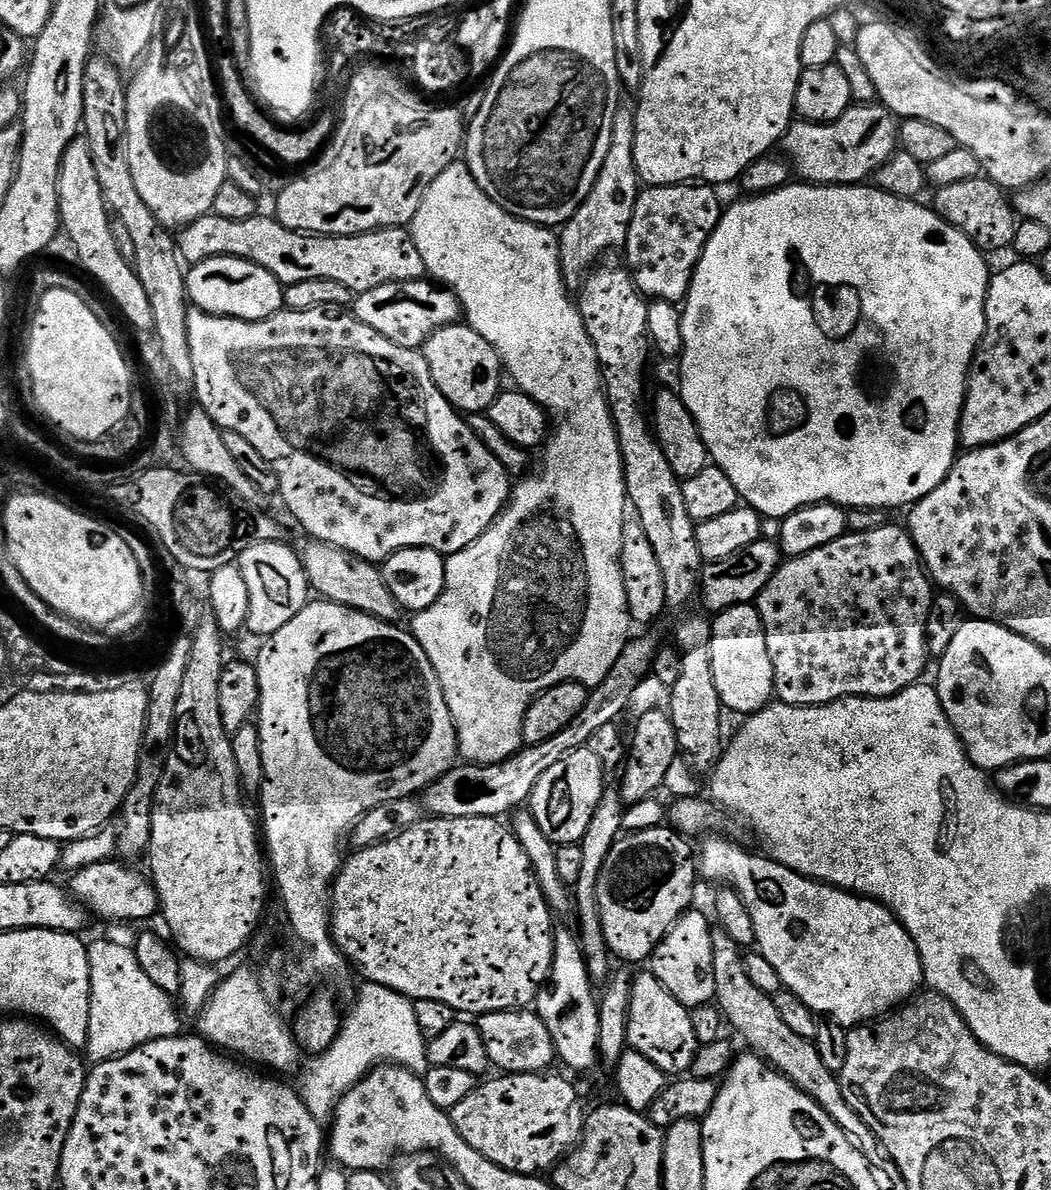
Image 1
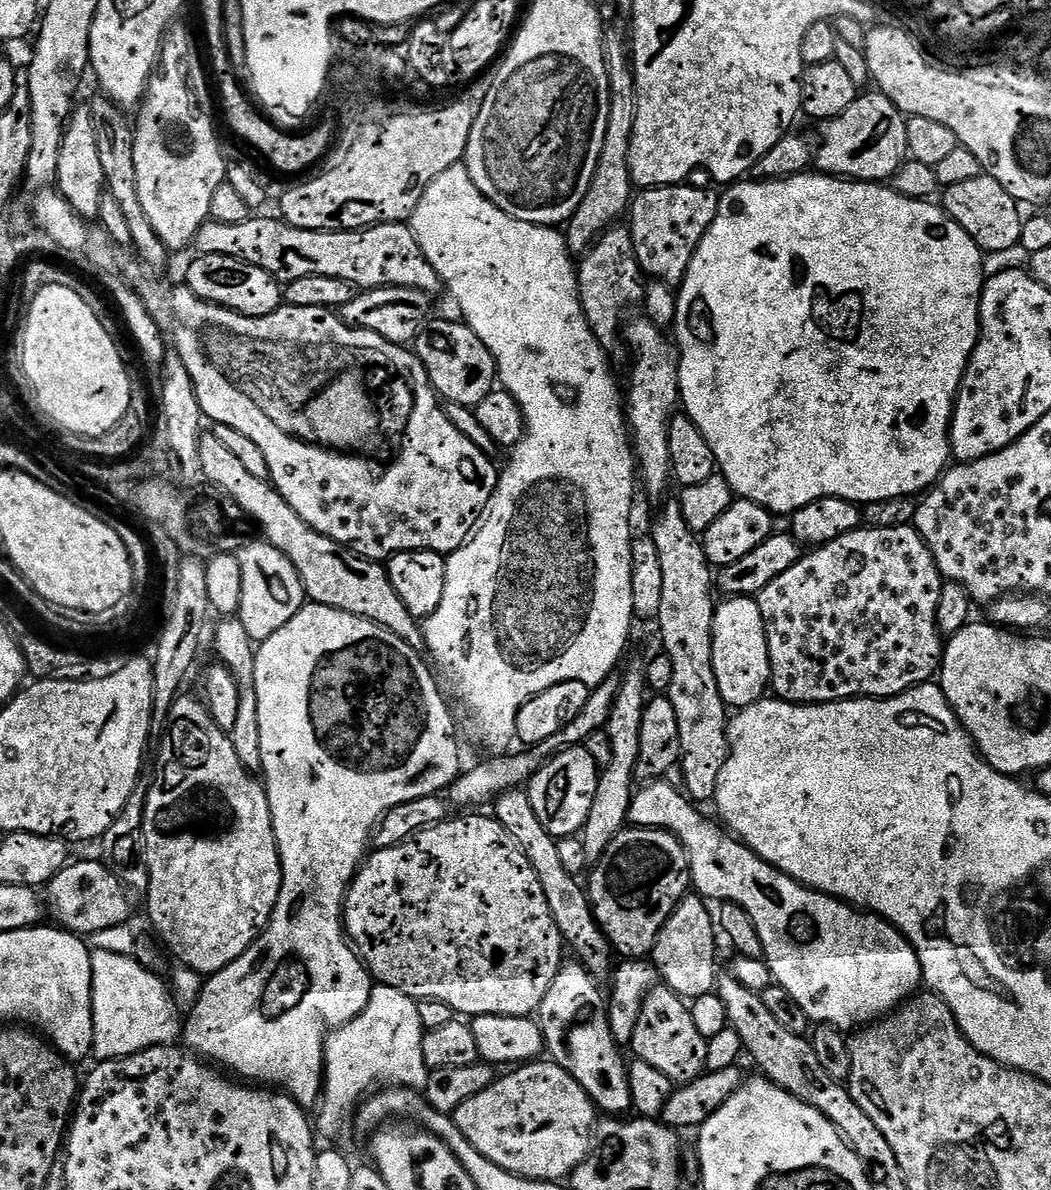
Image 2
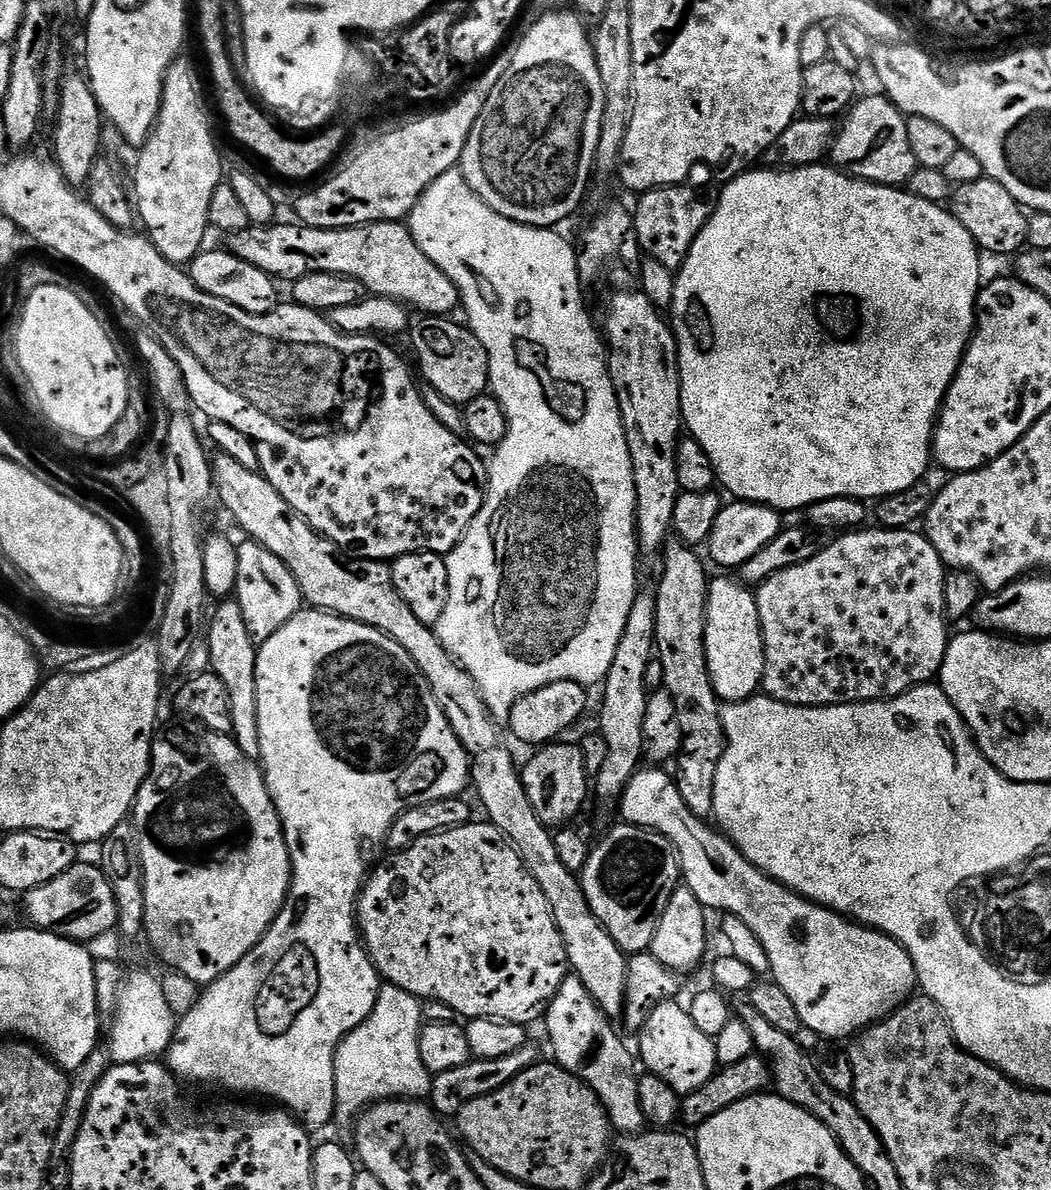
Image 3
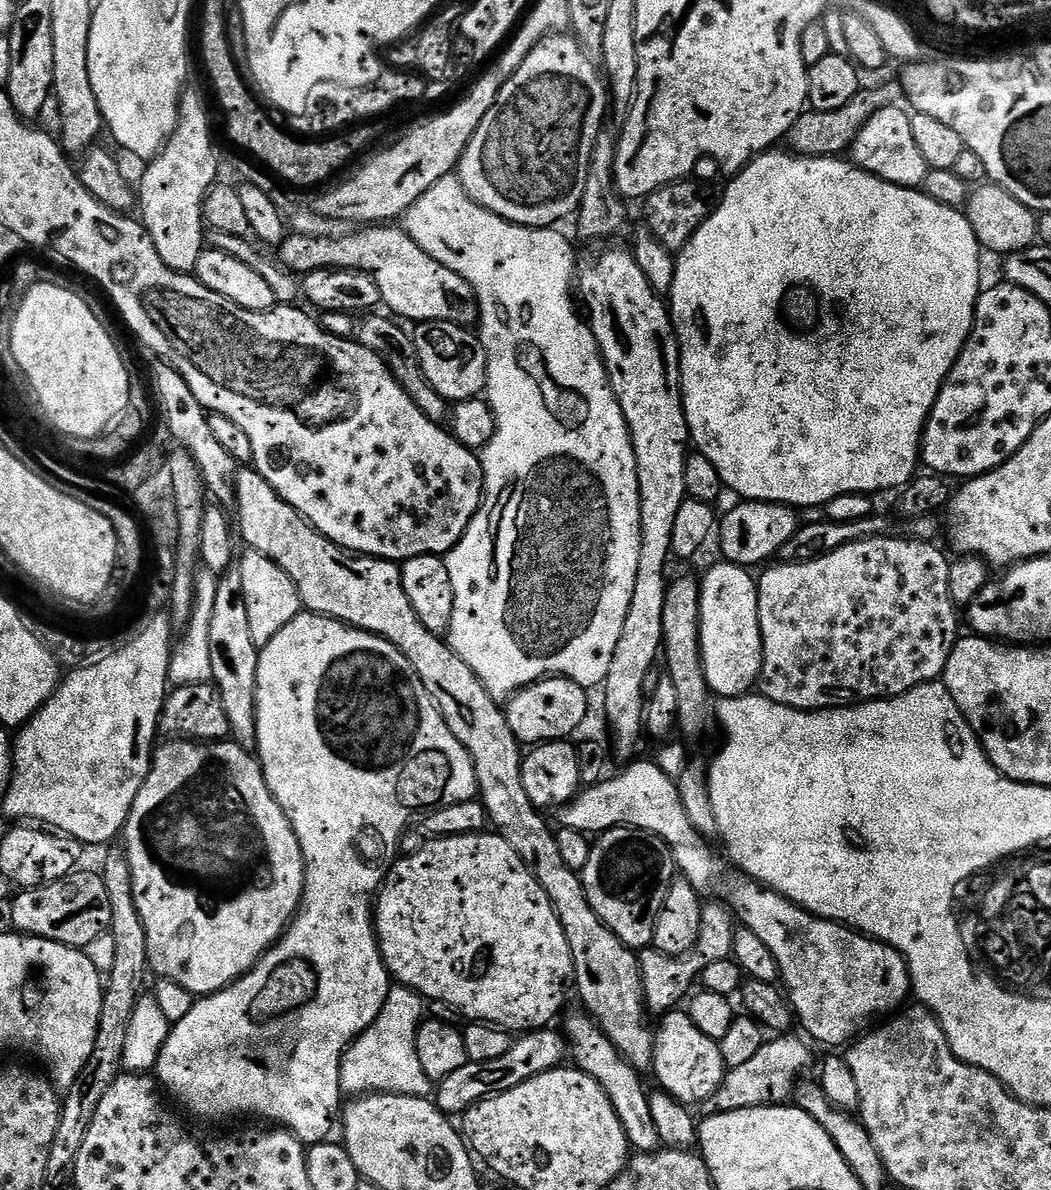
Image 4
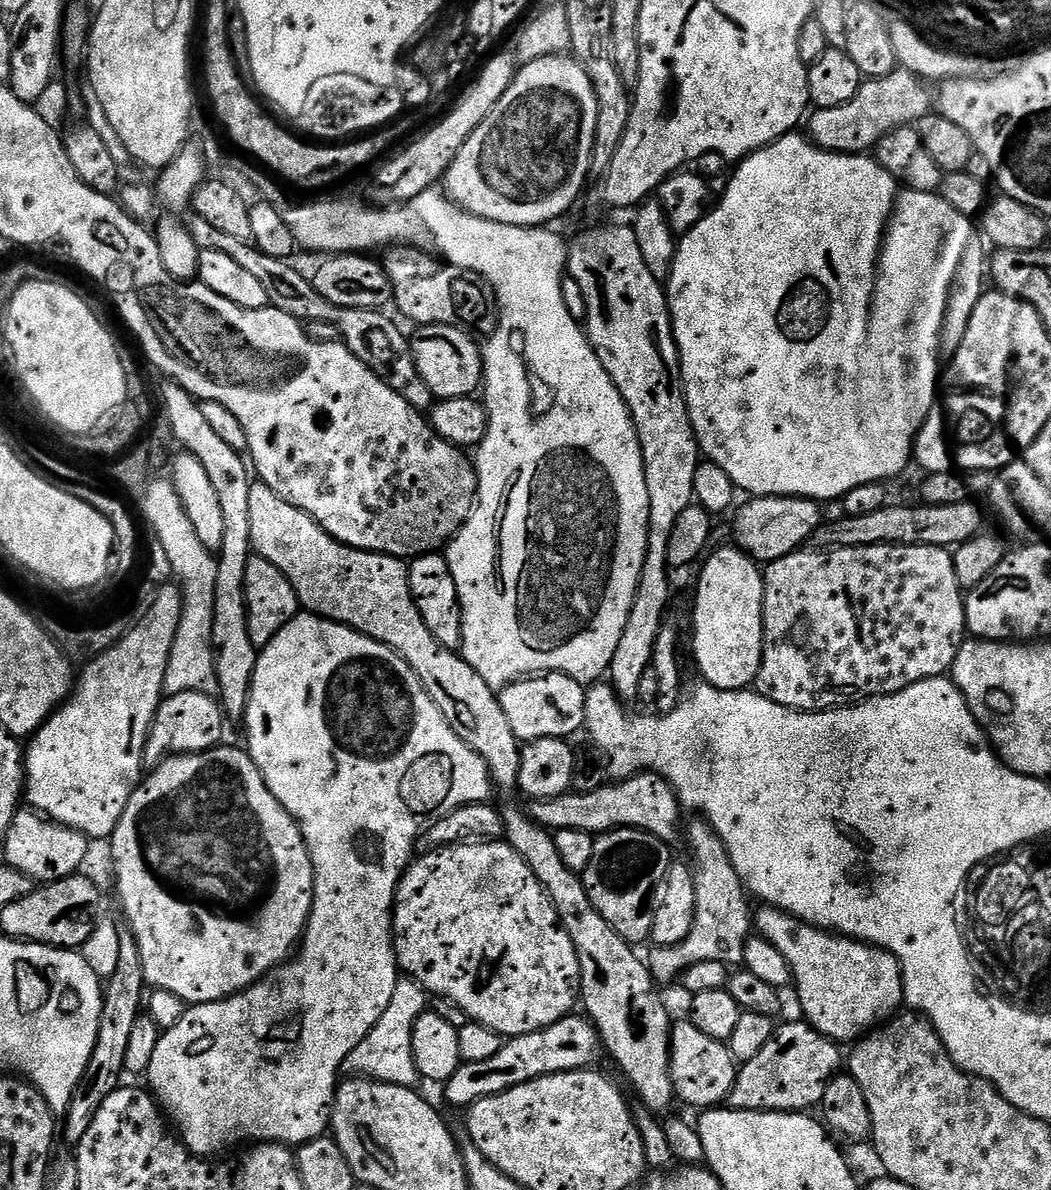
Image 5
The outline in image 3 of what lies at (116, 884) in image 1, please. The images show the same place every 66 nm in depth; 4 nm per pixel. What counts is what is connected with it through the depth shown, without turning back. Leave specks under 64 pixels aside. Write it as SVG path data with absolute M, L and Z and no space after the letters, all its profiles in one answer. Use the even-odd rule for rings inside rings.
M77 862L68 868L58 878L38 886L34 890L23 893L24 912L29 916L31 927L42 932L52 932L56 936L64 936L68 940L87 942L98 938L98 934L106 934L116 928L118 918L118 902L114 902L114 890L106 878L103 867Z

